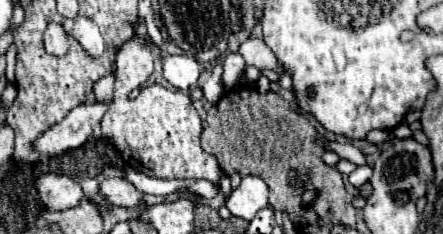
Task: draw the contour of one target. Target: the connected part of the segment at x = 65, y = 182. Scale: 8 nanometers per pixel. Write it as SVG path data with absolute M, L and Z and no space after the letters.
M45 174L36 180L41 204L49 210L73 208L79 200L85 198L81 186L65 174Z

